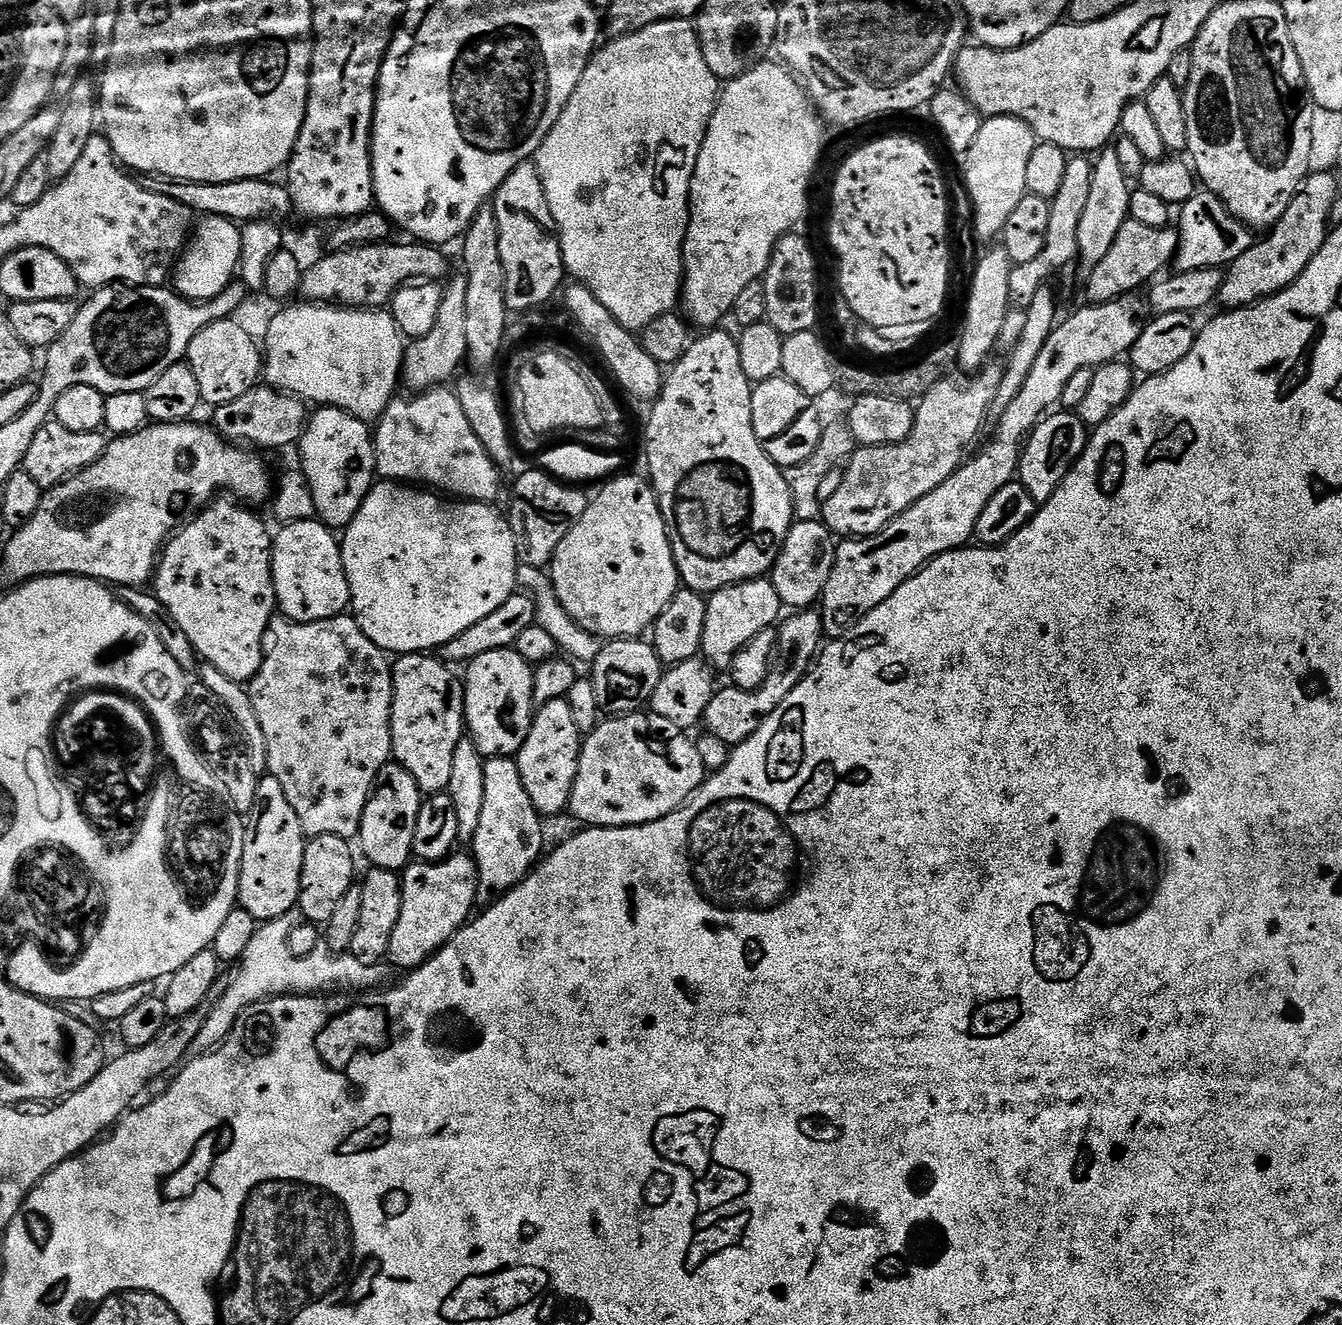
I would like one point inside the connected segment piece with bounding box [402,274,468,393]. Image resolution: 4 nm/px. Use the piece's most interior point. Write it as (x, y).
(429, 362)

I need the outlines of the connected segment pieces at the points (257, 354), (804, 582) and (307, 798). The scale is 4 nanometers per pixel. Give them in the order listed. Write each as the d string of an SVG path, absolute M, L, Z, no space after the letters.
M235 319L208 324L190 342L186 362L198 378L200 399L205 405L219 406L242 398L246 390L257 387L262 380L262 348Z
M820 520L793 523L770 573L774 590L778 590L778 598L785 609L808 610L823 597L826 582L830 582L830 570L834 570L836 546L833 532Z
M345 614L343 616L335 616L329 620L322 622L310 622L309 624L294 624L283 618L273 619L270 625L270 639L266 644L266 651L264 654L264 661L258 670L258 674L254 674L252 680L247 681L246 687L250 694L250 702L254 705L254 714L258 714L258 723L262 725L262 734L266 738L266 754L268 755L268 772L274 777L278 778L279 784L282 786L286 798L290 801L290 806L294 806L294 814L298 814L298 822L302 822L302 830L305 837L311 838L314 836L321 836L322 834L334 834L338 838L347 840L349 842L355 841L360 835L360 823L362 822L362 814L366 810L368 800L372 796L376 787L376 779L382 770L382 766L386 766L392 760L392 664L389 657L384 651L374 642L370 642L370 638L366 638L366 634L362 629L356 625L355 619L351 615Z

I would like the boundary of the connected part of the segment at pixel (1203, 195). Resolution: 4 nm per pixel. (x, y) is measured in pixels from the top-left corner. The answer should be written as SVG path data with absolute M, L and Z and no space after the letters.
M1197 190L1185 204L1179 205L1175 271L1223 269L1242 258L1242 254L1246 254L1246 250L1250 250L1253 243L1253 229L1243 224L1234 214L1230 214L1230 210L1213 192Z

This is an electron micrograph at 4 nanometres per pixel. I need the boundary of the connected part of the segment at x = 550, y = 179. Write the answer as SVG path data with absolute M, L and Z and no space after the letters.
M691 19L659 20L638 29L637 32L630 32L609 41L608 45L605 43L597 47L592 59L588 61L582 78L578 78L578 86L574 86L574 94L570 94L570 102L566 102L558 122L554 122L550 134L546 134L542 146L537 150L534 163L540 175L542 190L546 190L546 202L556 223L556 233L560 236L565 273L575 283L585 284L594 294L594 298L598 298L598 302L602 302L602 306L606 306L606 310L614 314L614 318L623 328L636 334L681 303L690 182L708 123L716 109L716 101L720 99L722 82L712 73L710 66L706 66L706 58L702 58L702 46L696 33L696 25Z

